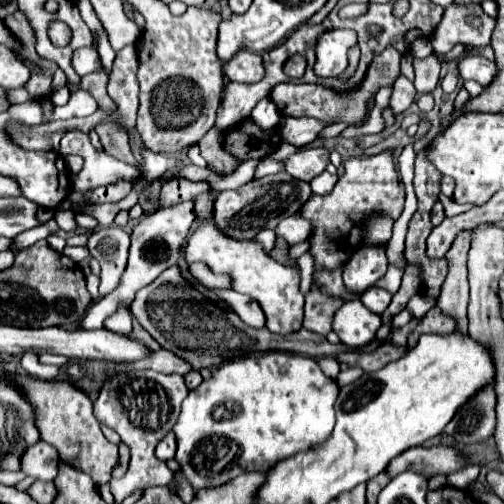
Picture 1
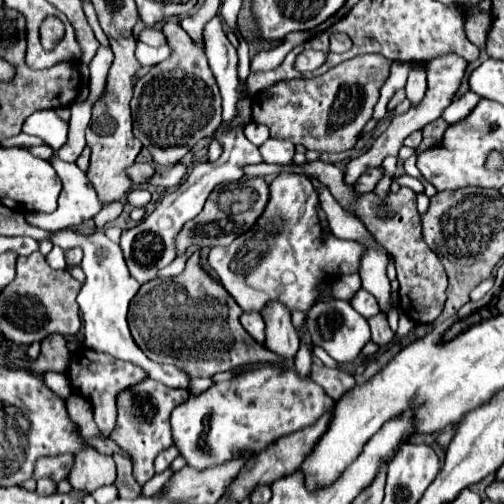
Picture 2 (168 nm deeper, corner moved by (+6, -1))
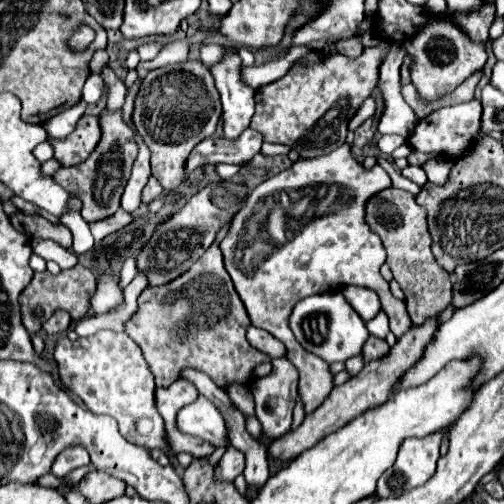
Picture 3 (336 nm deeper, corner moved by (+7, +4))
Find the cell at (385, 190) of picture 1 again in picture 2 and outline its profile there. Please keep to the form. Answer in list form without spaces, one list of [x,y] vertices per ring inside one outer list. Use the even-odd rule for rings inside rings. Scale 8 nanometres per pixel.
[[[441,55],[439,59],[431,59],[431,61],[429,61],[429,69],[427,69],[427,83],[429,83],[429,87],[427,87],[427,93],[425,93],[425,99],[421,101],[421,105],[419,105],[419,107],[411,107],[411,109],[409,109],[405,115],[401,115],[401,117],[391,119],[391,125],[387,127],[387,131],[379,135],[379,139],[373,143],[371,149],[369,149],[365,155],[361,155],[361,157],[357,157],[357,159],[351,159],[351,161],[347,163],[347,169],[345,169],[345,183],[347,183],[347,185],[355,185],[357,179],[359,179],[367,169],[379,169],[381,163],[383,163],[383,159],[385,159],[387,155],[397,155],[397,151],[399,151],[401,145],[403,145],[403,139],[405,139],[409,133],[413,133],[413,131],[417,131],[417,129],[423,129],[427,123],[435,121],[435,119],[443,113],[443,109],[451,103],[453,93],[459,89],[465,67],[467,67],[467,61],[465,61],[463,57],[459,57],[459,55]]]

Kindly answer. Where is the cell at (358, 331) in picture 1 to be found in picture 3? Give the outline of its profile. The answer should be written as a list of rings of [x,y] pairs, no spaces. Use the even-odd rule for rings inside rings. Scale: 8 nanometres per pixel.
[[[324,292],[300,300],[292,310],[290,328],[304,350],[320,356],[328,364],[346,362],[348,358],[358,356],[370,336],[364,320],[356,314],[356,310],[352,310],[352,306],[348,306],[340,292]]]

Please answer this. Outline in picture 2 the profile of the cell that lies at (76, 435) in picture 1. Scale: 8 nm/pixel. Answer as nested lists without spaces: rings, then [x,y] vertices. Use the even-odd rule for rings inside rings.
[[[83,447],[73,455],[73,471],[69,471],[67,481],[73,489],[93,493],[97,487],[111,485],[115,481],[115,461],[111,455],[93,451],[93,447]]]

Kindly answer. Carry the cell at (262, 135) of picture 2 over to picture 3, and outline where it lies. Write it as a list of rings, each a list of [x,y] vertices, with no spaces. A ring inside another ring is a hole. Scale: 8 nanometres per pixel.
[[[252,128],[244,130],[240,134],[240,138],[236,138],[236,140],[206,138],[200,142],[200,146],[196,146],[192,150],[186,168],[188,168],[188,172],[192,172],[194,158],[204,158],[204,162],[210,162],[210,164],[236,164],[254,176],[264,176],[268,170],[250,166],[254,154],[260,152],[260,146],[262,146],[262,136]]]

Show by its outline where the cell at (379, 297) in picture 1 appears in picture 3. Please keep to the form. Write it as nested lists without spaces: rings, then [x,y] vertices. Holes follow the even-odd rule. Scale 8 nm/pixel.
[[[346,286],[340,292],[364,322],[376,318],[376,314],[380,312],[380,298],[374,290],[368,290],[362,286]]]

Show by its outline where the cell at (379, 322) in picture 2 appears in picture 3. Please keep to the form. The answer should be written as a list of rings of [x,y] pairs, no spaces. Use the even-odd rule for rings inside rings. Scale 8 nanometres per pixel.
[[[370,336],[364,344],[364,350],[362,350],[362,358],[364,358],[364,364],[372,362],[372,360],[380,360],[384,358],[384,354],[388,354],[390,346],[386,344],[386,340],[380,340],[380,338],[374,338]]]

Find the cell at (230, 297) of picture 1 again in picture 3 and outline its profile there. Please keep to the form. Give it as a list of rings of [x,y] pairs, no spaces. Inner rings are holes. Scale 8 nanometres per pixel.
[[[254,326],[248,328],[248,342],[250,342],[252,348],[268,354],[270,360],[282,358],[286,354],[286,346],[280,340],[276,340],[272,334],[268,334],[260,328],[254,328]]]

